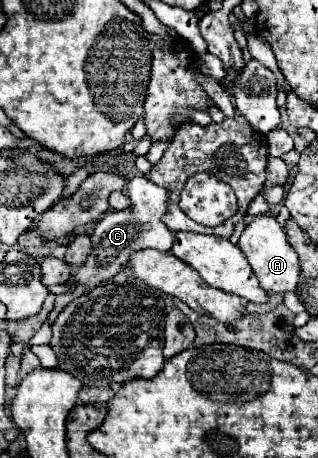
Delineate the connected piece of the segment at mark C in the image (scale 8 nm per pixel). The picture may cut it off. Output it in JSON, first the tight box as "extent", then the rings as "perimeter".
{"extent":[66,176,174,290],"perimeter":[[[144,176],[132,178],[128,184],[130,214],[110,212],[102,222],[96,224],[96,228],[90,234],[90,240],[94,246],[92,256],[96,256],[96,266],[92,266],[92,262],[88,262],[88,258],[86,258],[86,262],[74,270],[74,280],[66,282],[66,286],[70,286],[72,290],[76,286],[84,286],[86,290],[92,290],[96,286],[106,284],[110,278],[114,278],[122,270],[122,266],[128,264],[130,254],[134,254],[138,250],[154,248],[158,252],[168,252],[172,248],[174,232],[168,232],[168,228],[164,228],[164,222],[162,222],[162,216],[166,210],[166,196],[168,196],[168,192],[164,192],[164,188],[152,184]]]}

